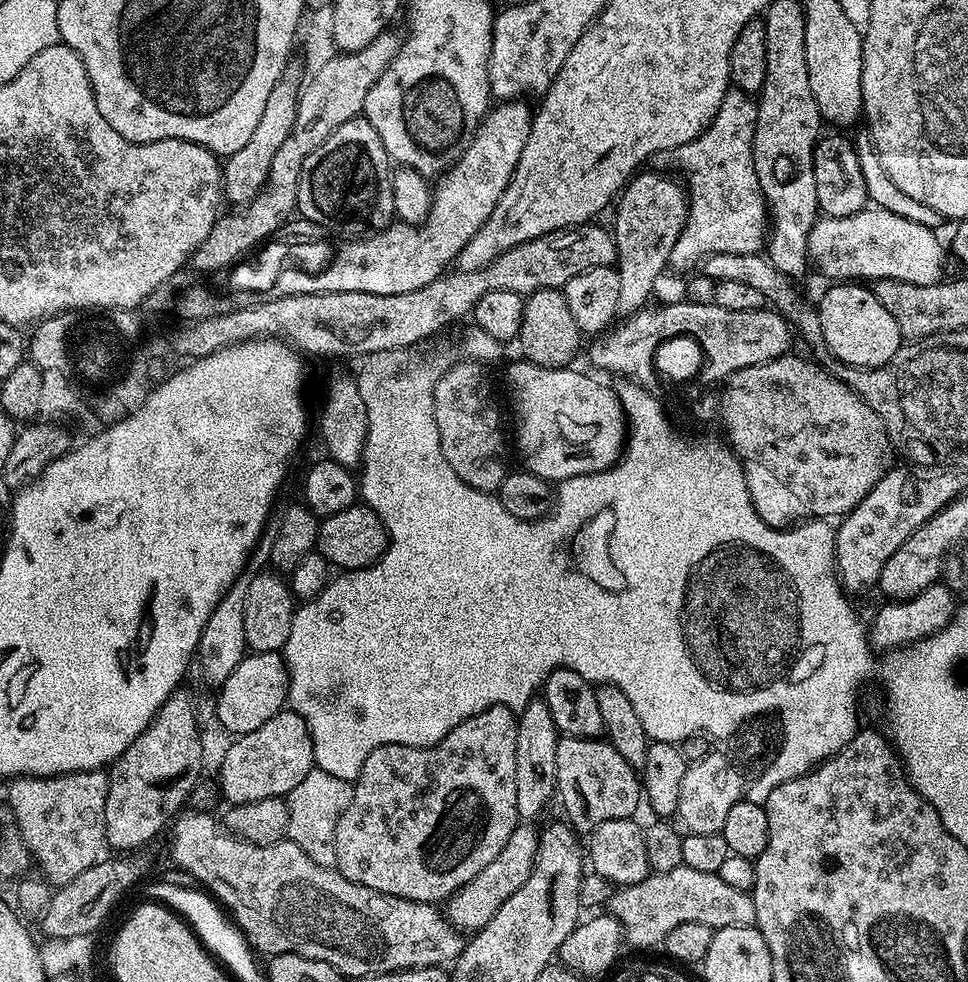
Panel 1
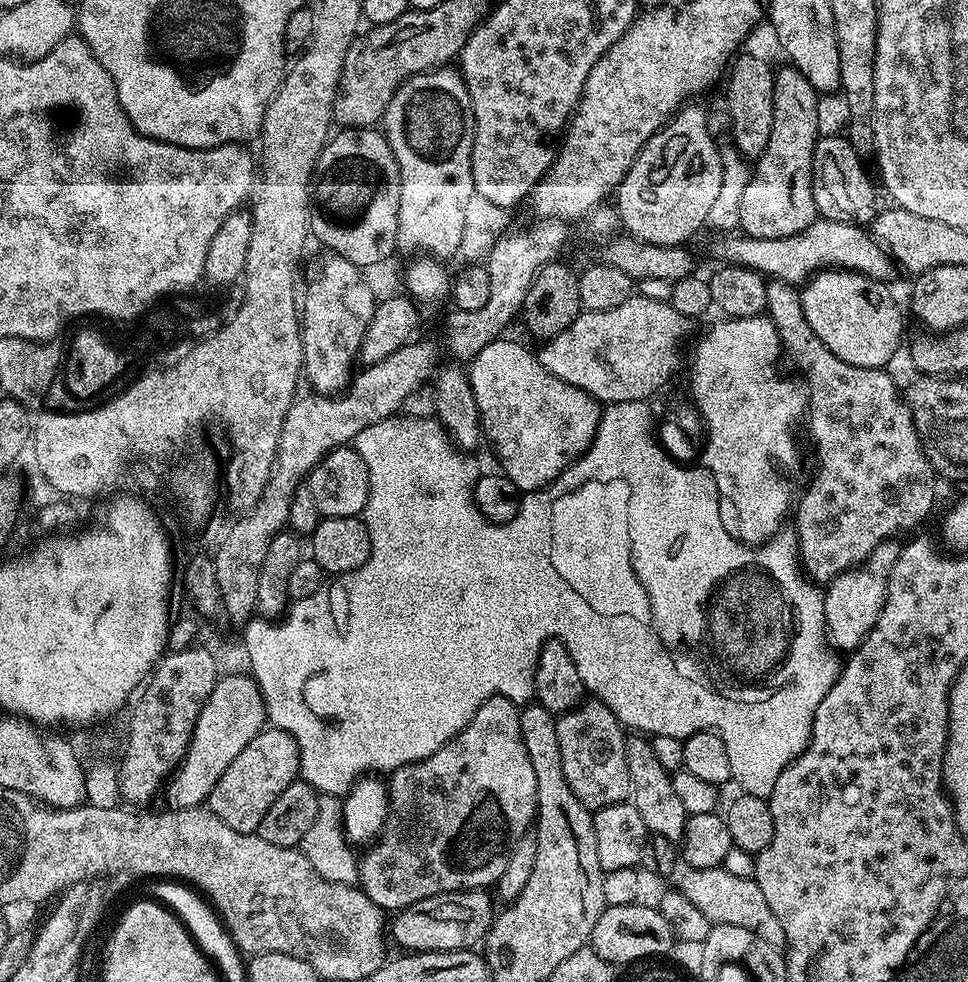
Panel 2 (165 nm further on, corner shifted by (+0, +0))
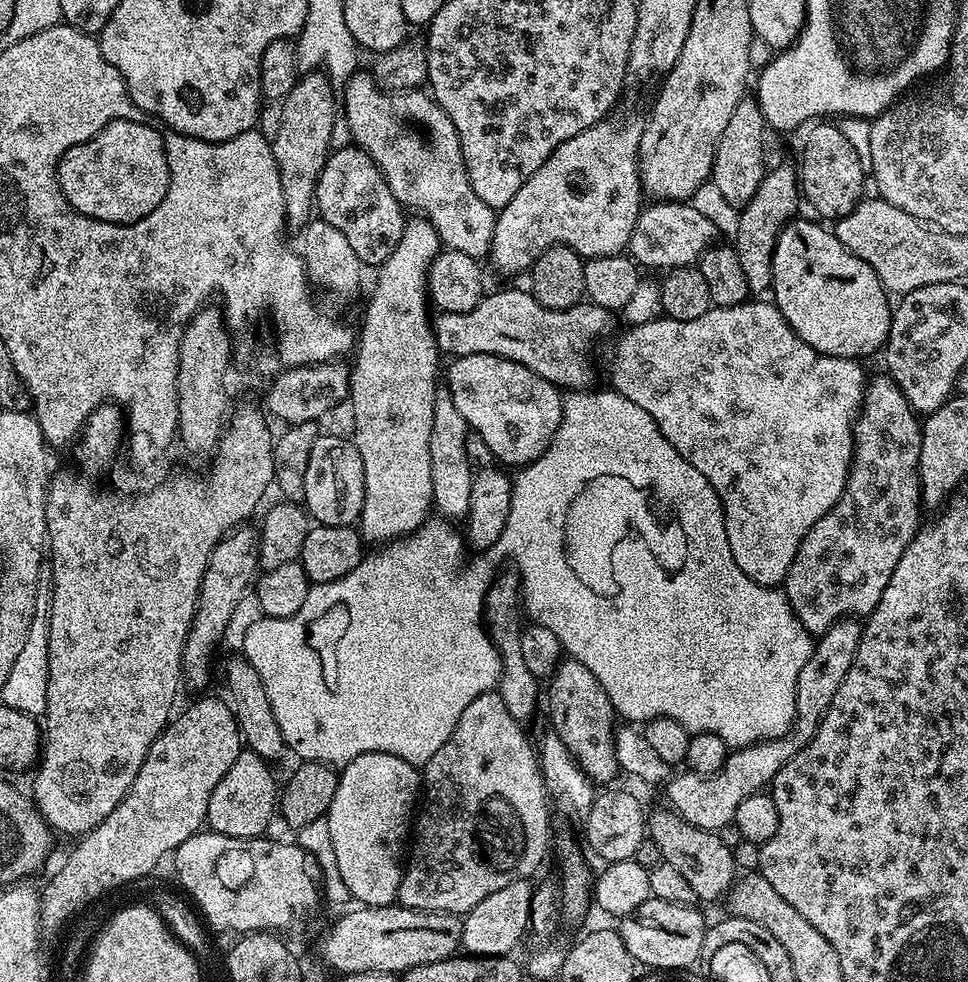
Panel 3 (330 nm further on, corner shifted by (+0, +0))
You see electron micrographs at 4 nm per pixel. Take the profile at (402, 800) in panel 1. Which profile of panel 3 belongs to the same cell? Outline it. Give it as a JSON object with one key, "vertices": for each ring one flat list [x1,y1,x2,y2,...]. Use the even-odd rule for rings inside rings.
{"vertices":[[499,691,478,694,478,698,462,710,462,718,446,746,423,765,422,807,418,816,424,819,424,829,417,836,415,833,406,856,404,877,396,895,399,907,467,914,482,898,490,898,494,890,502,890,502,886,510,886,515,880,535,877,544,855,550,852,550,797,544,788,537,749,533,741,532,744,528,741,524,728,525,725,506,710]]}

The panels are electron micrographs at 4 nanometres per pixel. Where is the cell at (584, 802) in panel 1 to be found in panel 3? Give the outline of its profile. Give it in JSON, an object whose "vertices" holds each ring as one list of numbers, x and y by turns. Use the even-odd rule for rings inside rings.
{"vertices":[[564,658,561,659,560,665,556,667,555,674,547,681,546,704,547,700,548,720,552,723,549,724,551,731,555,732,558,738,562,738,566,750,570,750,570,754,578,762,581,770,587,774,593,785,611,785,608,783,615,776,619,777,621,775,618,758,614,750,618,717,615,708,613,708,610,702,610,698,606,694,606,690,602,690,602,682,598,682,598,678,594,678,594,674,590,674,590,670,586,670,586,666,582,666,582,662,571,658]]}

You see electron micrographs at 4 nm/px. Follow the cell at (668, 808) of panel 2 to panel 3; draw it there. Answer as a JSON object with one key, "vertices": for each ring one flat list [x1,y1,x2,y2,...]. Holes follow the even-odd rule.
{"vertices":[[661,806,653,816,651,813,647,817,646,832,654,846,658,846,661,861,678,869,701,901,727,897,729,888,738,879,738,869,732,849,724,845,720,835,690,826,690,822,683,820,667,806]]}

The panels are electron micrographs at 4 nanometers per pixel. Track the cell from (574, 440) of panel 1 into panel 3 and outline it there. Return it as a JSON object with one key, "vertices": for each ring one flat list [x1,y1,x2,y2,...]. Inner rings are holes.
{"vertices":[[470,354,455,357,451,363,446,368,446,389,469,429,480,435,481,442,501,460,501,465,533,464,556,437,564,416,561,389,534,374,534,370,501,356]]}

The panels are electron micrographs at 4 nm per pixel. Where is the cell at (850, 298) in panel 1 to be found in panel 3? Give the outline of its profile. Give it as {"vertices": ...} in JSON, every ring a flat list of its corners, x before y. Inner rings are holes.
{"vertices":[[793,218,785,224,784,229,778,234,774,254,772,255,772,286,771,299,776,309,786,318,786,322,814,350,823,356,837,356,860,360,864,356,872,356,881,351,888,342,890,322,892,321,893,305,888,304,890,299,884,283,842,242,836,237,835,231,823,228,823,223,812,220]]}

